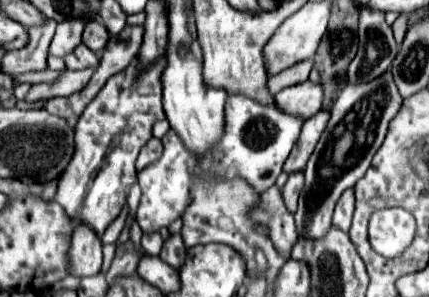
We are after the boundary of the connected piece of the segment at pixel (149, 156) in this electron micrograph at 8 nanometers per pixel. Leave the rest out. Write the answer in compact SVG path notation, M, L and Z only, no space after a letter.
M150 139L140 149L140 155L138 155L138 161L136 161L136 171L142 171L148 163L156 161L160 155L162 155L162 141L160 139Z

